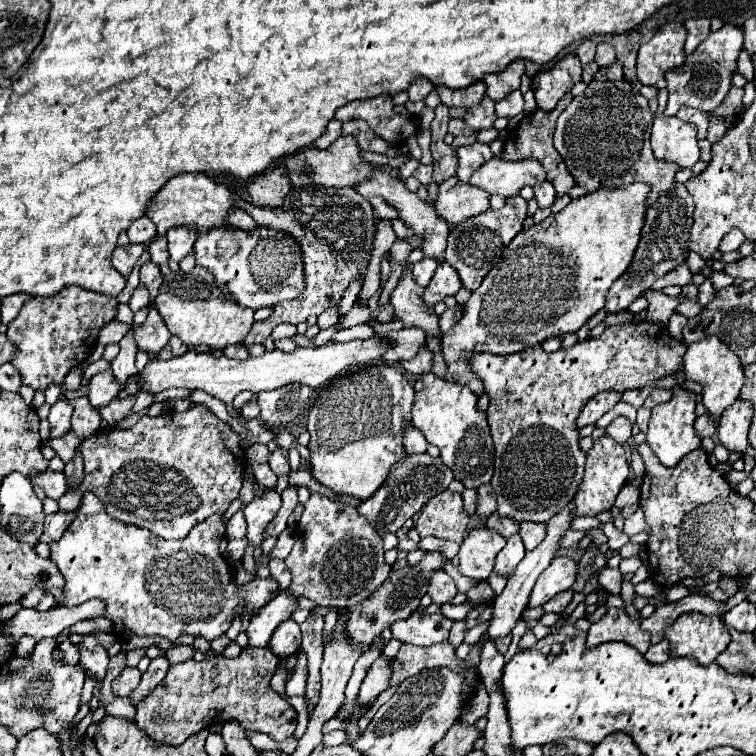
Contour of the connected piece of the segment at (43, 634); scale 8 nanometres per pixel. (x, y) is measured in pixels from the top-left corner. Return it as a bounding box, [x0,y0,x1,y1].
[3,600,103,642]

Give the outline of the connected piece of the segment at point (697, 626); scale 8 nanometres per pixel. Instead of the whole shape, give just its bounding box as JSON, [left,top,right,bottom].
[665,612,731,666]

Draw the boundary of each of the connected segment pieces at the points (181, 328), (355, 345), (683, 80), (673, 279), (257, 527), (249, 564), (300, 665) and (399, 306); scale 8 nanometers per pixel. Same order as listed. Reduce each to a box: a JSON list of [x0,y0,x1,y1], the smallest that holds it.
[[155,266,253,350],[139,336,395,406],[665,24,743,116],[655,266,693,290],[245,490,281,554],[242,542,256,578],[285,649,314,716],[391,268,441,336]]

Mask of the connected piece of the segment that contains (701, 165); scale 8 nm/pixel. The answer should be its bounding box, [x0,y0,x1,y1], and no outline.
[675,162,707,184]

